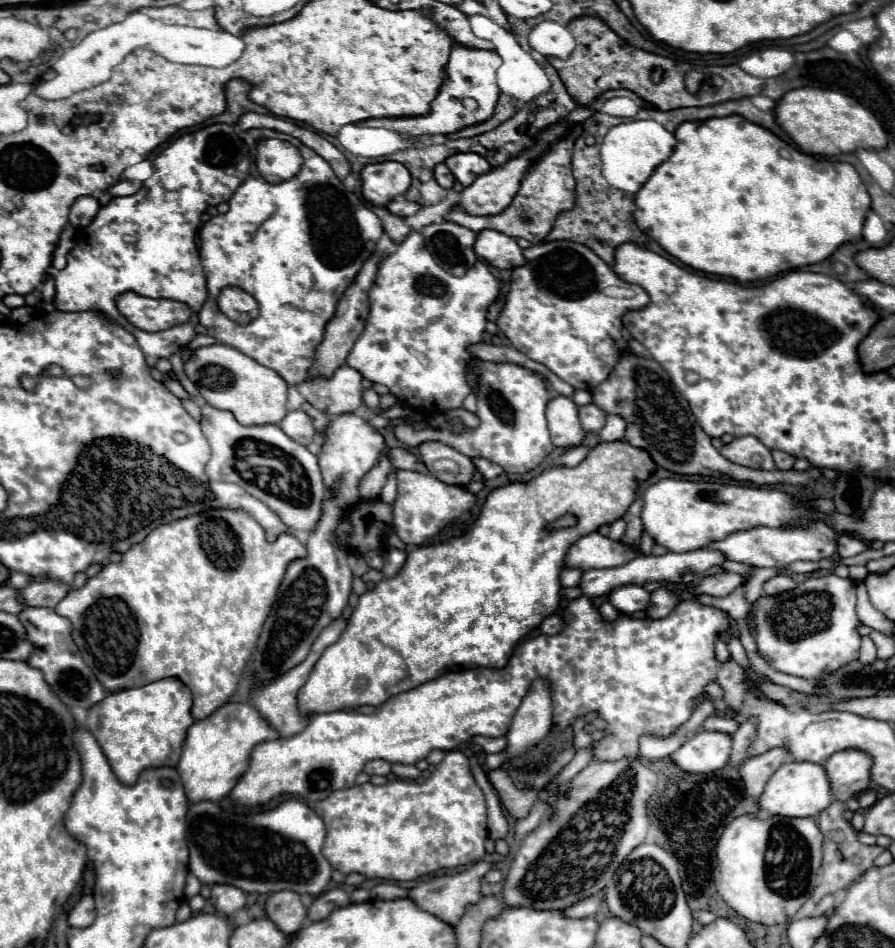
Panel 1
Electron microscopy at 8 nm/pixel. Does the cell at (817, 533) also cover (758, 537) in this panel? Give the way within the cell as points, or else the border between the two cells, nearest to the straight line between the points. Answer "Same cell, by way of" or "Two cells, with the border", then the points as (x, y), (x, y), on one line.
Same cell, by way of (787, 539)

